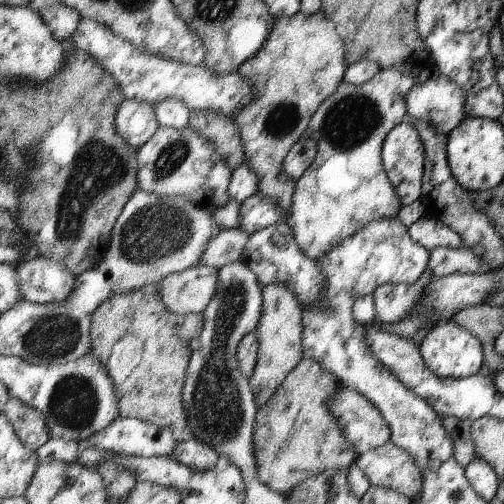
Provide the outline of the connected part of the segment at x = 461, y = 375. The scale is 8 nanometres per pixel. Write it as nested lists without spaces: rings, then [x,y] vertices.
[[[452,320],[438,321],[421,340],[419,348],[426,366],[438,377],[466,379],[485,370],[482,341],[467,328]]]

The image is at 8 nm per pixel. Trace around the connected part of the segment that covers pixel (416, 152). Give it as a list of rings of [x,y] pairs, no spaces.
[[[404,120],[387,135],[382,150],[383,167],[402,200],[402,206],[414,203],[422,195],[422,180],[425,170],[426,156],[423,139],[416,124]]]

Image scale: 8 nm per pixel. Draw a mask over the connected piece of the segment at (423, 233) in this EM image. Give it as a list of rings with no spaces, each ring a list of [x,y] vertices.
[[[420,217],[412,226],[407,228],[412,240],[423,245],[429,252],[438,247],[458,248],[463,246],[462,239],[448,225],[438,218]]]

